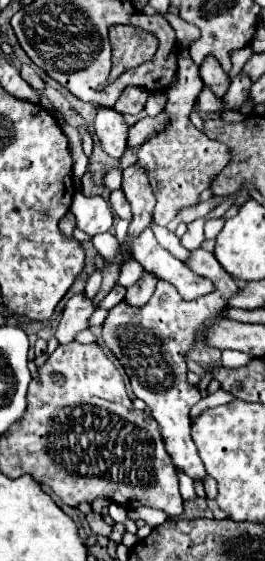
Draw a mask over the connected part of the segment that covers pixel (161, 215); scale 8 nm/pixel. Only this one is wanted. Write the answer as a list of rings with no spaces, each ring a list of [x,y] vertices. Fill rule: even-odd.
[[[186,48],[180,50],[178,58],[178,78],[176,86],[168,90],[168,102],[166,108],[168,114],[172,114],[172,126],[168,130],[156,134],[156,138],[148,138],[138,150],[138,162],[146,168],[150,186],[156,196],[156,208],[154,208],[154,222],[158,226],[166,226],[180,208],[192,206],[198,202],[200,194],[212,184],[212,180],[224,170],[228,164],[228,148],[222,142],[210,140],[206,134],[194,128],[190,122],[190,112],[194,110],[196,96],[204,88],[204,82],[200,78],[200,66],[196,66],[188,54]]]

